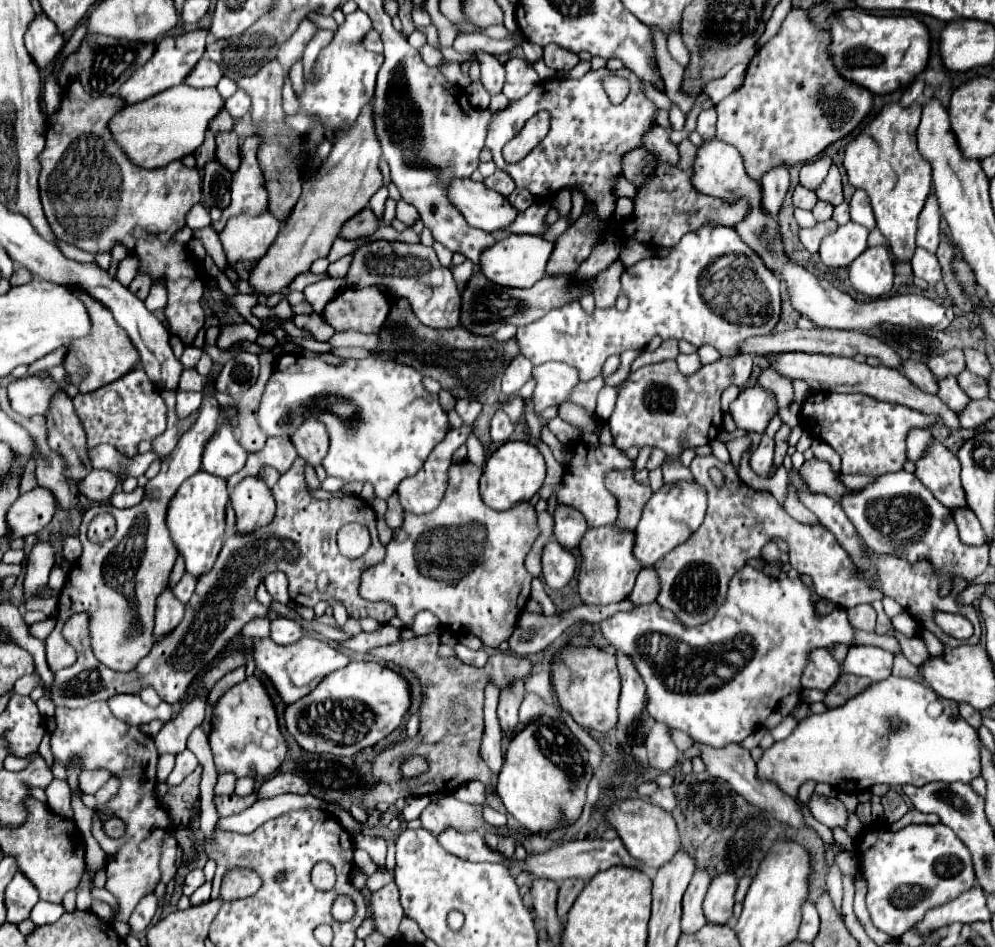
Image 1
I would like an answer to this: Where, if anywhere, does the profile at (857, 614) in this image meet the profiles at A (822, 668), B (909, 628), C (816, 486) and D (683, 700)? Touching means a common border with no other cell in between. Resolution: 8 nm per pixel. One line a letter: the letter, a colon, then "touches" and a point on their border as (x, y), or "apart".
A: apart
B: apart
C: apart
D: touches (848, 620)

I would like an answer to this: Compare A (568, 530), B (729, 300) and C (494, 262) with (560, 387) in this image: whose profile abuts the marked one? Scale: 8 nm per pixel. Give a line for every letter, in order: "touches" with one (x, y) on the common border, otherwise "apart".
A: apart
B: touches (562, 362)
C: apart

